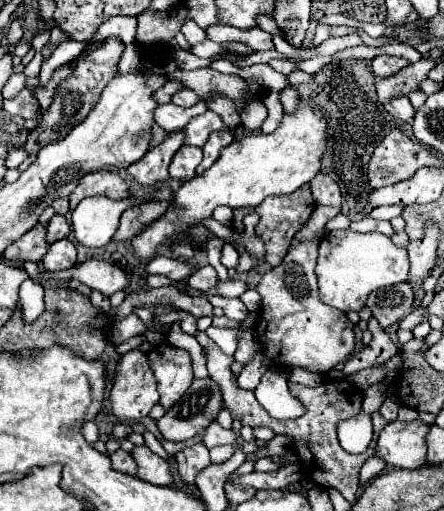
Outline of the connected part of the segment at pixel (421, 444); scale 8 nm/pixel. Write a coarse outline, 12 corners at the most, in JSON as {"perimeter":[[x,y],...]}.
{"perimeter":[[428,424],[383,429],[375,455],[396,468],[426,464]]}

